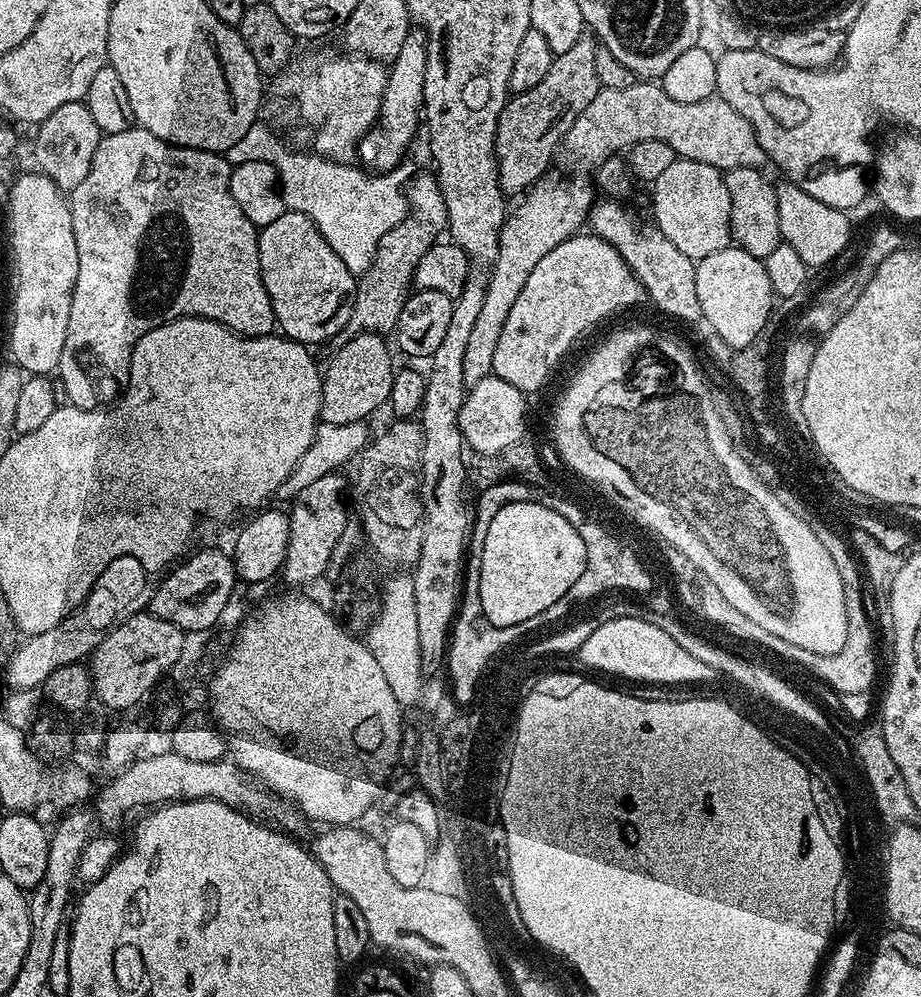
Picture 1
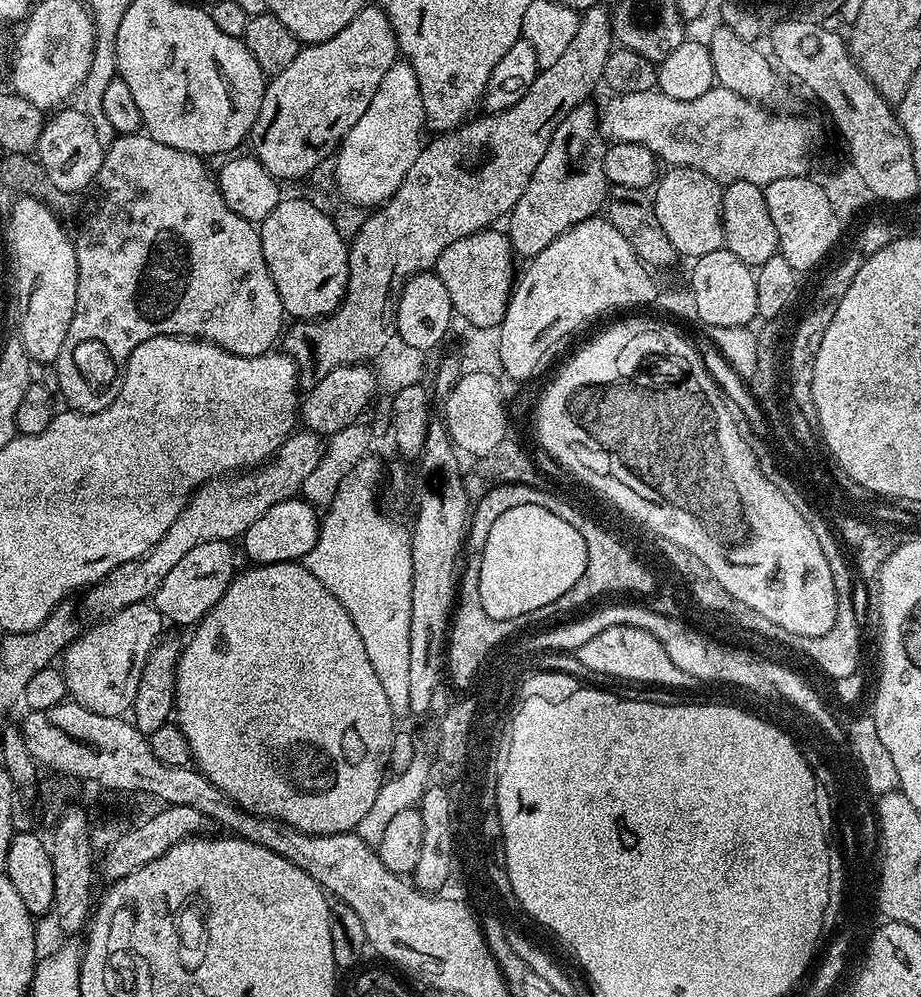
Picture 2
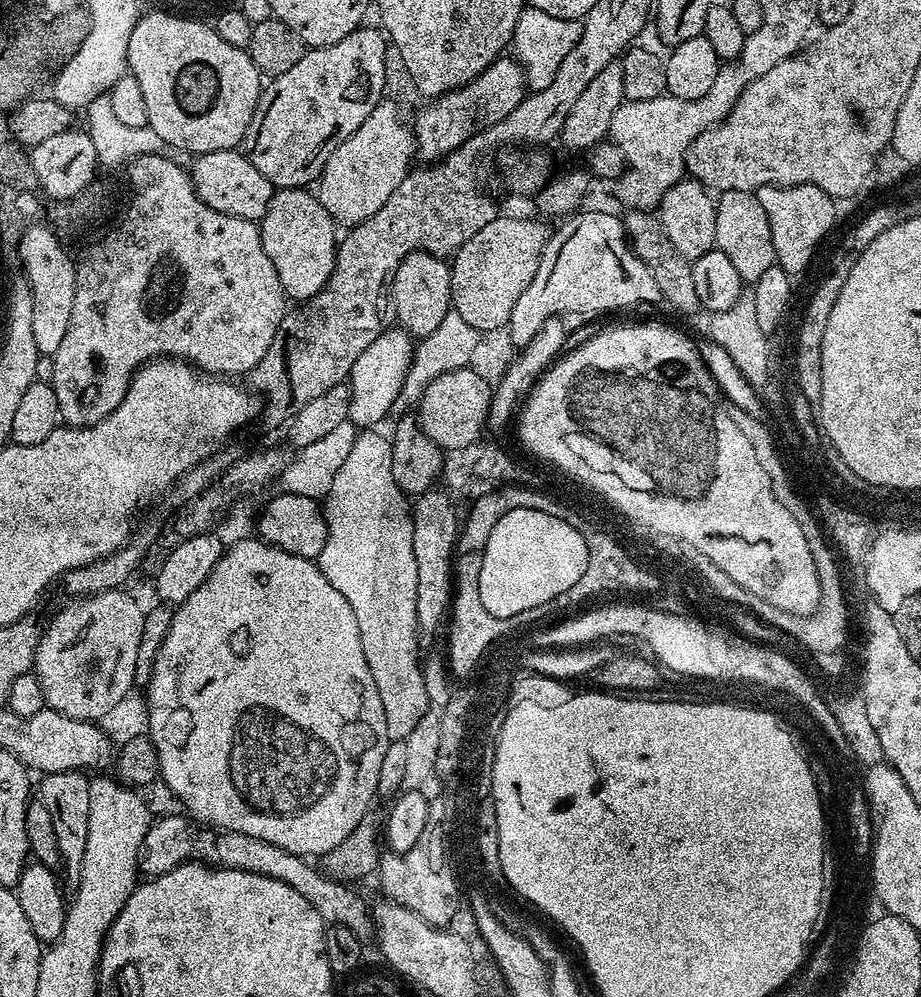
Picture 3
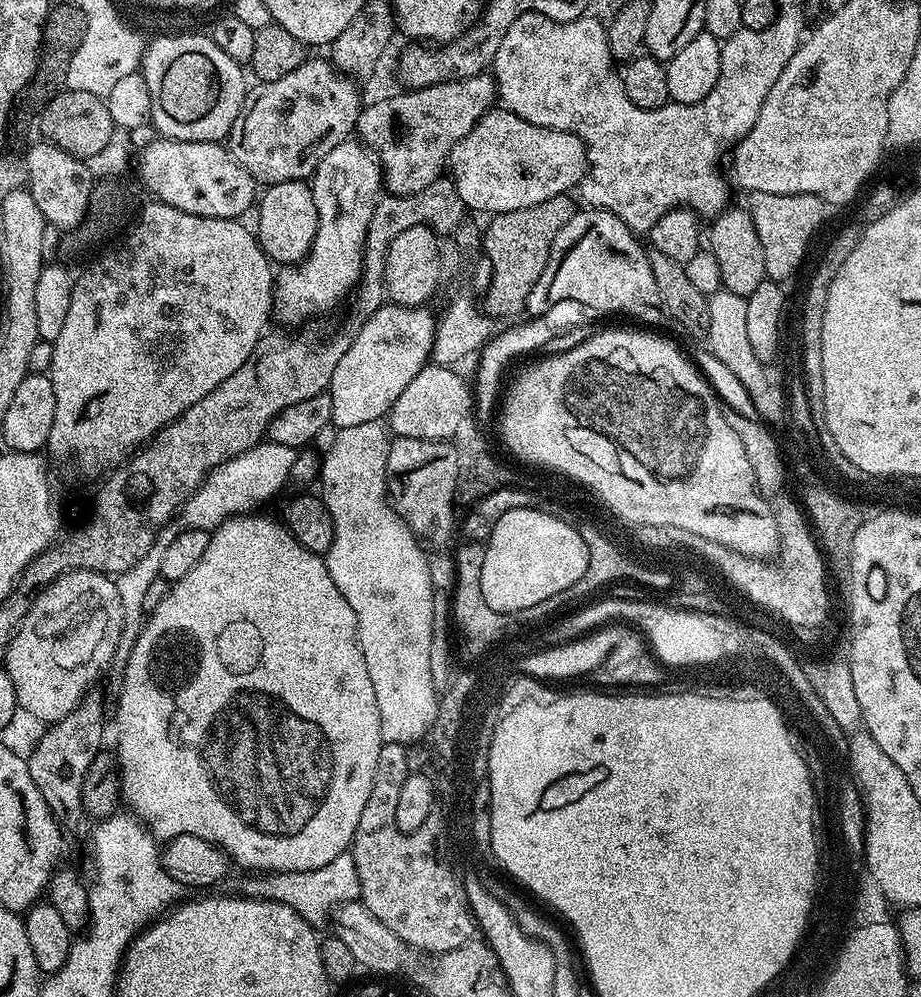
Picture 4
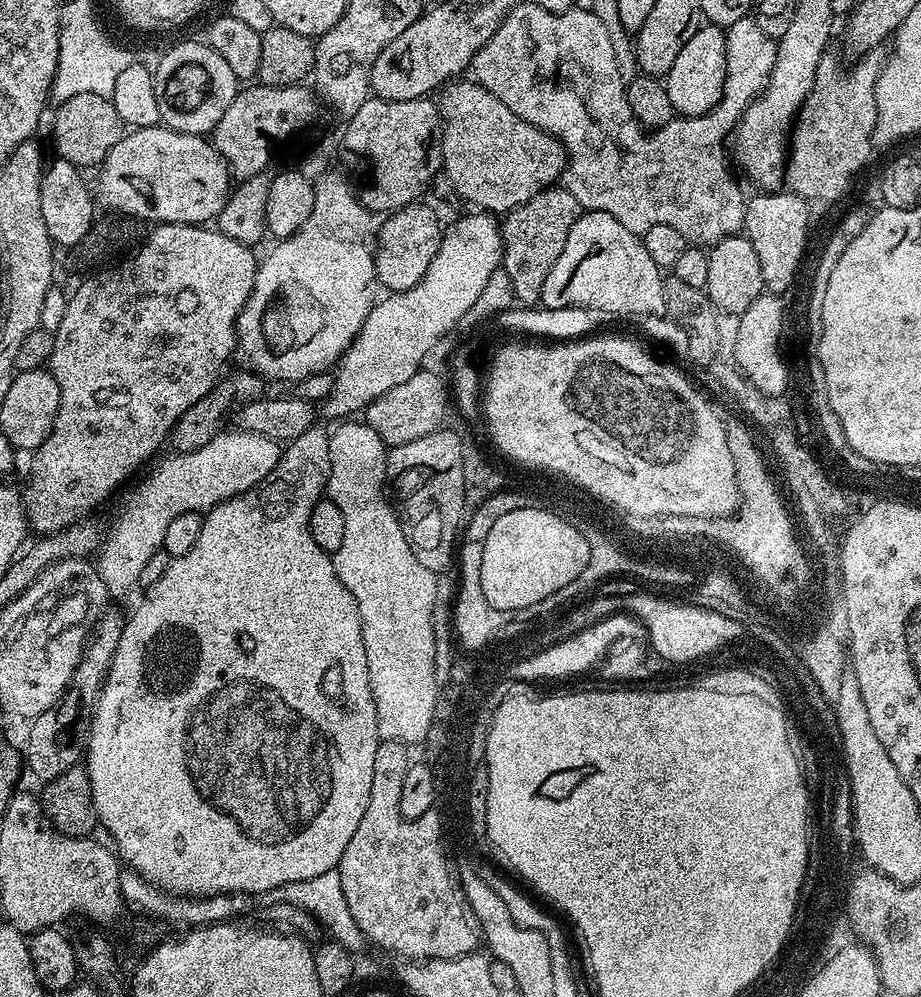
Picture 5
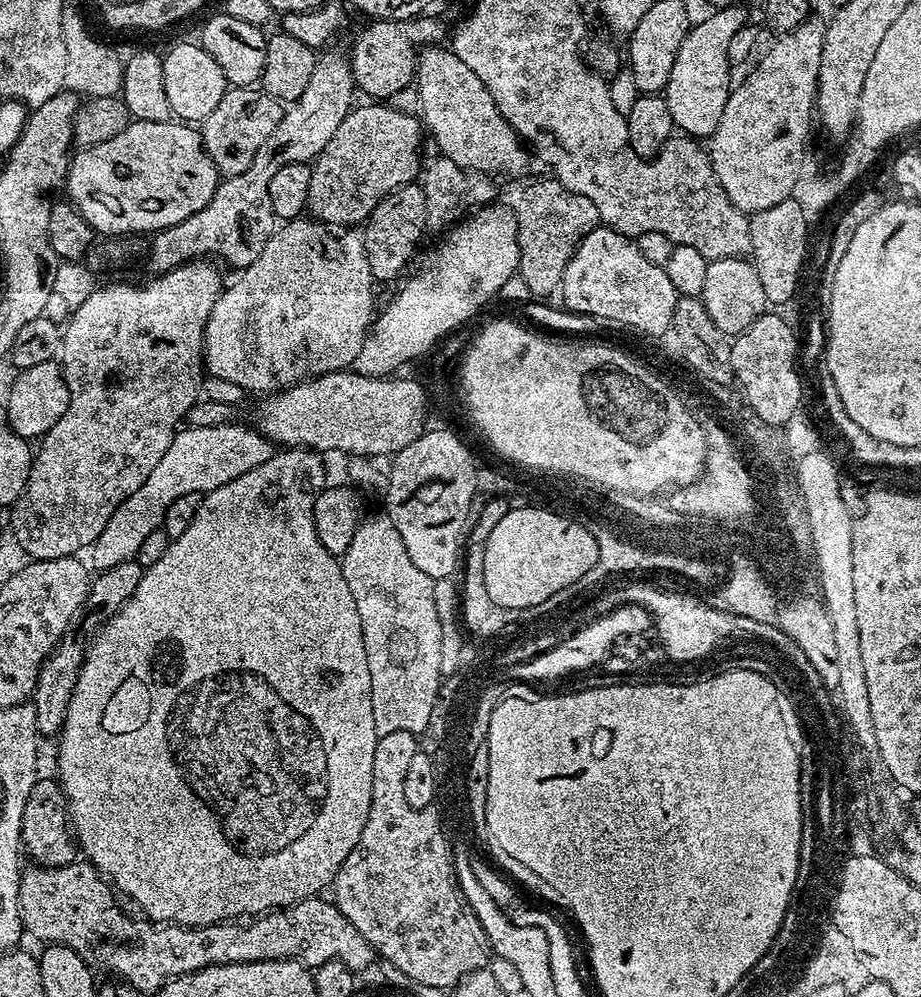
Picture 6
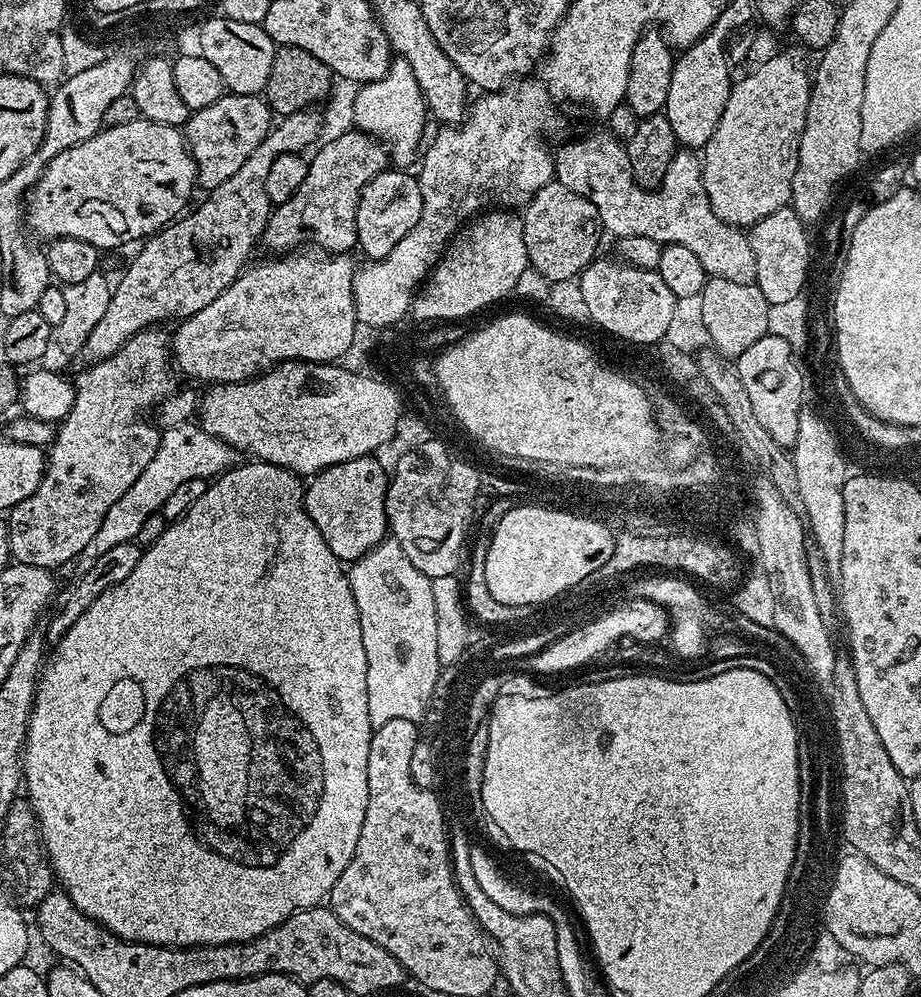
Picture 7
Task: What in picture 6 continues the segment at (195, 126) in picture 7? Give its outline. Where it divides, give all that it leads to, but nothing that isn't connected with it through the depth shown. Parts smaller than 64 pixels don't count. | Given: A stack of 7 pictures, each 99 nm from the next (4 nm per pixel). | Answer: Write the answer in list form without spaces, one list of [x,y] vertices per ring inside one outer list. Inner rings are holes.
[[[229,87],[222,102],[218,102],[215,110],[202,121],[198,128],[200,141],[204,144],[204,149],[208,151],[208,156],[214,162],[221,177],[242,174],[242,170],[246,170],[246,166],[254,162],[254,154],[258,154],[262,142],[266,142],[274,126],[282,122],[284,109],[285,105],[281,101],[275,100],[259,87]]]

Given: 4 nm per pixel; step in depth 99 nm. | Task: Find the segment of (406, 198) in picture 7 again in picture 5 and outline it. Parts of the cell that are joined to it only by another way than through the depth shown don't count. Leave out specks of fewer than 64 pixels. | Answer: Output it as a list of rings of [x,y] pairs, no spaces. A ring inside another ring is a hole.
[[[425,202],[407,204],[397,212],[383,217],[384,225],[379,225],[376,233],[376,279],[381,289],[389,293],[410,290],[410,286],[418,286],[422,282],[422,274],[426,274],[430,262],[434,262],[434,254],[438,254],[442,223],[436,212]]]

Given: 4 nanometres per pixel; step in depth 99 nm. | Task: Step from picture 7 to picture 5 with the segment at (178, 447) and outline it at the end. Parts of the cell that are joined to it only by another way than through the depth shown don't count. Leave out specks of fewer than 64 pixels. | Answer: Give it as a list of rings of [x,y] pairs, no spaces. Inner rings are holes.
[[[221,430],[217,432],[210,442],[198,446],[189,452],[173,451],[173,456],[168,456],[136,489],[132,492],[132,497],[128,500],[128,505],[120,512],[120,517],[112,524],[112,529],[107,529],[102,543],[98,549],[98,555],[95,557],[96,573],[102,578],[106,586],[109,597],[124,596],[140,580],[140,575],[148,568],[148,563],[164,547],[166,538],[166,529],[170,522],[178,518],[178,514],[187,512],[207,513],[208,509],[216,504],[221,504],[223,500],[229,500],[235,496],[240,496],[246,490],[250,490],[274,466],[280,461],[281,445],[275,440],[266,438],[262,434],[253,432],[242,432],[239,430]]]

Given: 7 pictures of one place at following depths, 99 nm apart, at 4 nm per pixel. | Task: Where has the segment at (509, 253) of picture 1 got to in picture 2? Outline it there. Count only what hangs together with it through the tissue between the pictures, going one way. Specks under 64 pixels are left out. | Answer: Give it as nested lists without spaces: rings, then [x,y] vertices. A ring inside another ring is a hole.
[[[592,102],[574,106],[574,110],[558,122],[558,130],[554,130],[546,154],[542,154],[542,162],[538,162],[526,190],[522,190],[522,198],[518,198],[506,217],[506,235],[517,257],[537,256],[554,242],[554,238],[578,222],[589,220],[605,207],[610,191],[603,172],[605,151],[606,141],[600,134],[598,108]]]

